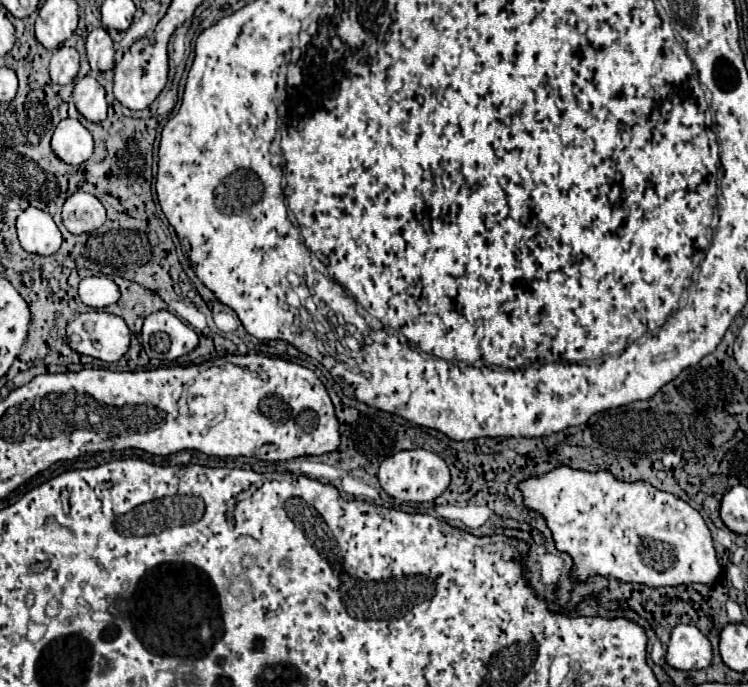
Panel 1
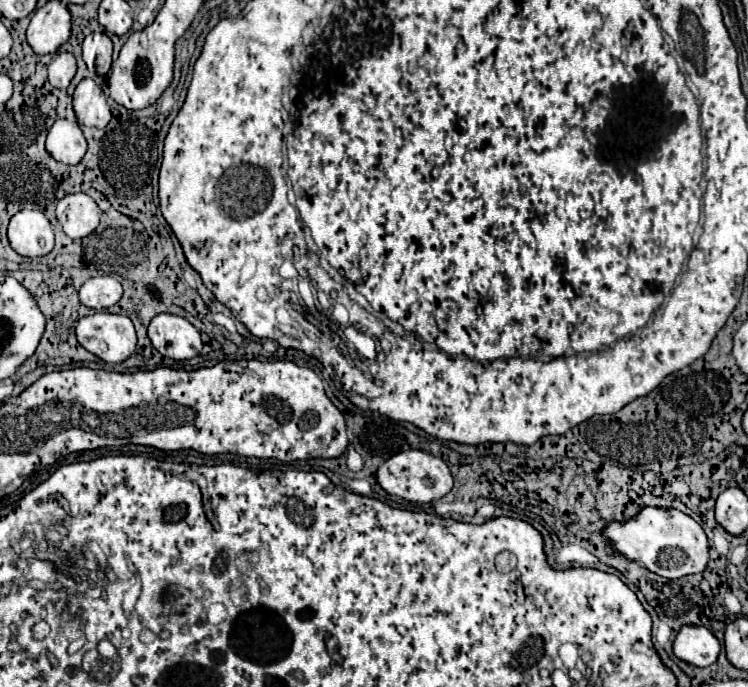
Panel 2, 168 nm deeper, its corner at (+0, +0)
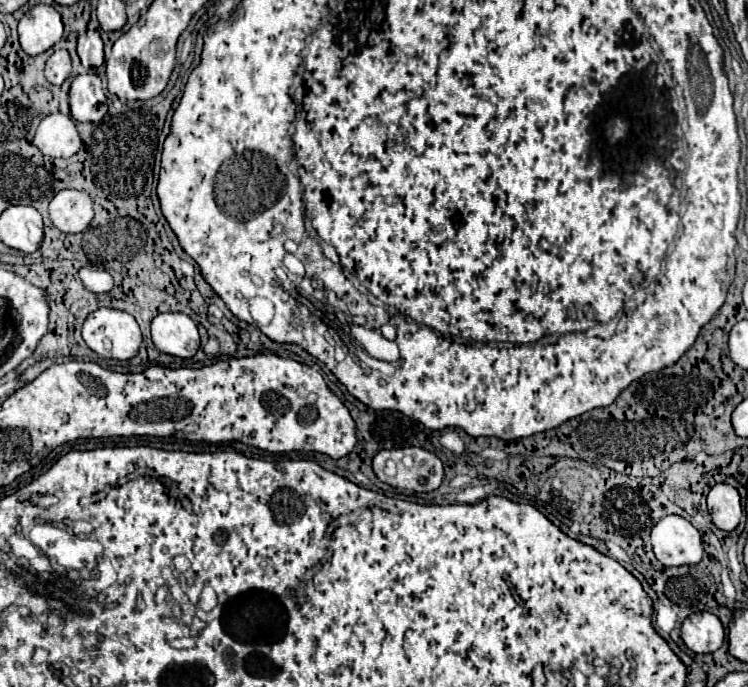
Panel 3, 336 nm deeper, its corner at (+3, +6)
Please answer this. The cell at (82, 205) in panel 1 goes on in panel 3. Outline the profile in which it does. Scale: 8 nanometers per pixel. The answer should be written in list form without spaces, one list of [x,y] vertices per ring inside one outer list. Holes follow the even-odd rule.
[[[59,191],[49,203],[49,219],[63,233],[81,233],[93,219],[93,201],[83,191]]]

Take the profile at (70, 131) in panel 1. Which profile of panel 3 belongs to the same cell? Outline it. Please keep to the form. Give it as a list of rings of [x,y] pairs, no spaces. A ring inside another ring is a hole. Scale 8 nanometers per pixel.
[[[55,113],[39,123],[35,145],[47,157],[71,157],[79,151],[81,137],[71,117]]]

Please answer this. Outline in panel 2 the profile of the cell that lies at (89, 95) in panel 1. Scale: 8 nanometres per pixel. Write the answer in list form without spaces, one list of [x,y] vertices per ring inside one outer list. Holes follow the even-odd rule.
[[[82,79],[74,91],[74,111],[80,125],[106,127],[112,119],[102,87],[94,79]]]

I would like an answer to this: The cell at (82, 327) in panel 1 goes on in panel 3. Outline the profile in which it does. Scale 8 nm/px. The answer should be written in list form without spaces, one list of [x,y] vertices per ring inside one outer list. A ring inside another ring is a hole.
[[[97,309],[83,325],[83,339],[103,359],[129,361],[139,353],[143,335],[133,315],[117,309]]]

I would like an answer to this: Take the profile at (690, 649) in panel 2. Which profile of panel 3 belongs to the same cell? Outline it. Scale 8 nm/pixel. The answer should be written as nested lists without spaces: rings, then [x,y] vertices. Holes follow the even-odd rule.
[[[701,611],[683,621],[681,639],[695,653],[713,653],[723,645],[725,629],[719,617],[709,611]]]

